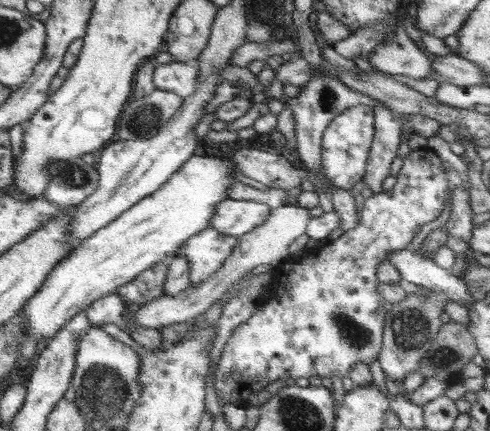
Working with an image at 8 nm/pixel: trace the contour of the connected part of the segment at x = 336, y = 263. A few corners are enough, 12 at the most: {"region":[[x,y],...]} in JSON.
{"region":[[431,149],[356,228],[272,268],[215,369],[246,408],[279,378],[378,360],[376,266],[441,214]]}

